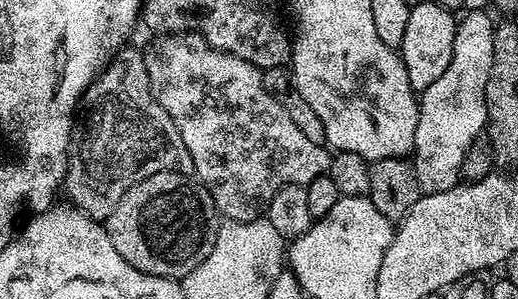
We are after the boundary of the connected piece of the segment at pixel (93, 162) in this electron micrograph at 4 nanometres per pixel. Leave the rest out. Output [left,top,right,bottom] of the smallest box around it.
[64,48,193,220]

